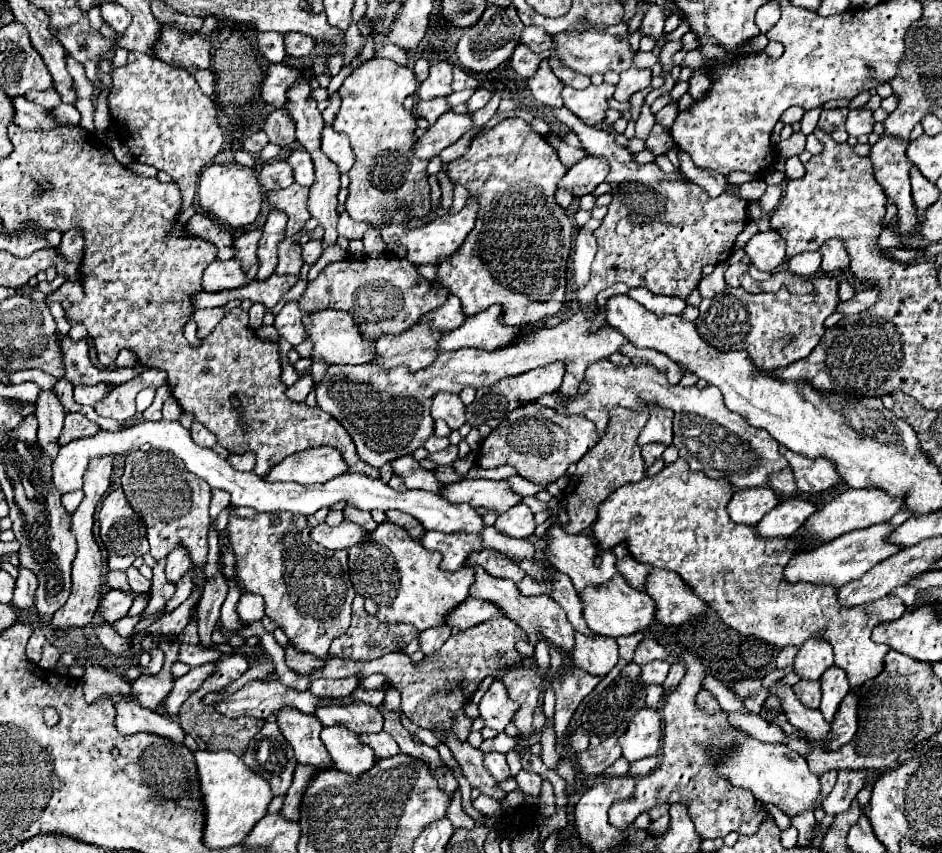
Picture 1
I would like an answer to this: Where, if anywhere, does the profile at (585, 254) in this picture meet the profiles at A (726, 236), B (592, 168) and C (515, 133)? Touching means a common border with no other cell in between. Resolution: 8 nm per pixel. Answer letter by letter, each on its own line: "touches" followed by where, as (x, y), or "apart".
A: touches (592, 260)
B: apart
C: touches (571, 249)

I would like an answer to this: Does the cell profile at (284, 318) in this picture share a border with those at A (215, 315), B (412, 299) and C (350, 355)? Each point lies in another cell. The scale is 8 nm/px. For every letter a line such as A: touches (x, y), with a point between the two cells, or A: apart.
A: apart
B: touches (300, 308)
C: touches (305, 325)

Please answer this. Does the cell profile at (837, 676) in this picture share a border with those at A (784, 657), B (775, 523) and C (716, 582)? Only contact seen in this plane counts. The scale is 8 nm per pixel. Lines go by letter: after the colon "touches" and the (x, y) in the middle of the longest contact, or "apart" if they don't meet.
A: apart
B: apart
C: touches (845, 674)

